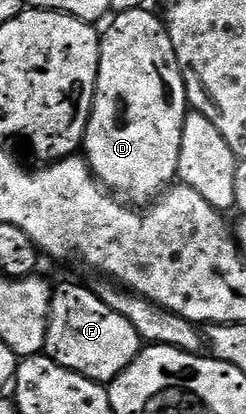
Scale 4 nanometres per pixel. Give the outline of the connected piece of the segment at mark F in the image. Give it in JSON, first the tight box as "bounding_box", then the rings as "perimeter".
{"bounding_box":[43,284,141,386],"perimeter":[[[64,284],[53,291],[43,355],[58,361],[66,370],[74,370],[97,384],[107,386],[130,366],[130,362],[134,362],[141,347],[138,330],[134,330],[122,314],[110,310],[106,302],[93,294],[91,287]]]}

